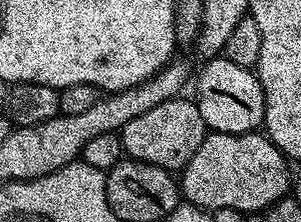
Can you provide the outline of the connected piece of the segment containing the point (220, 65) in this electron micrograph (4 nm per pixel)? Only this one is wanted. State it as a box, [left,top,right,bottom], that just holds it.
[194,58,264,134]

